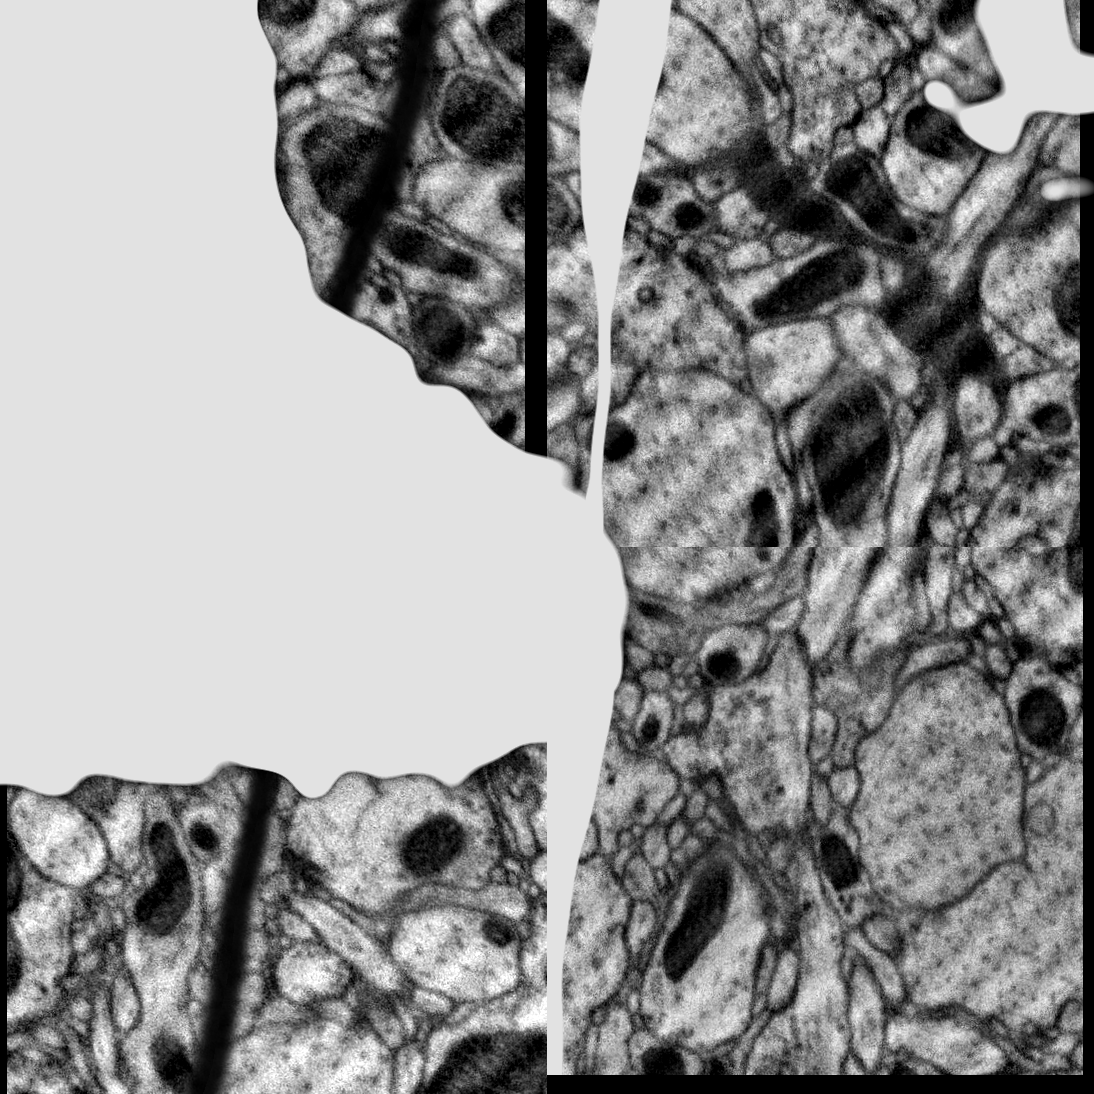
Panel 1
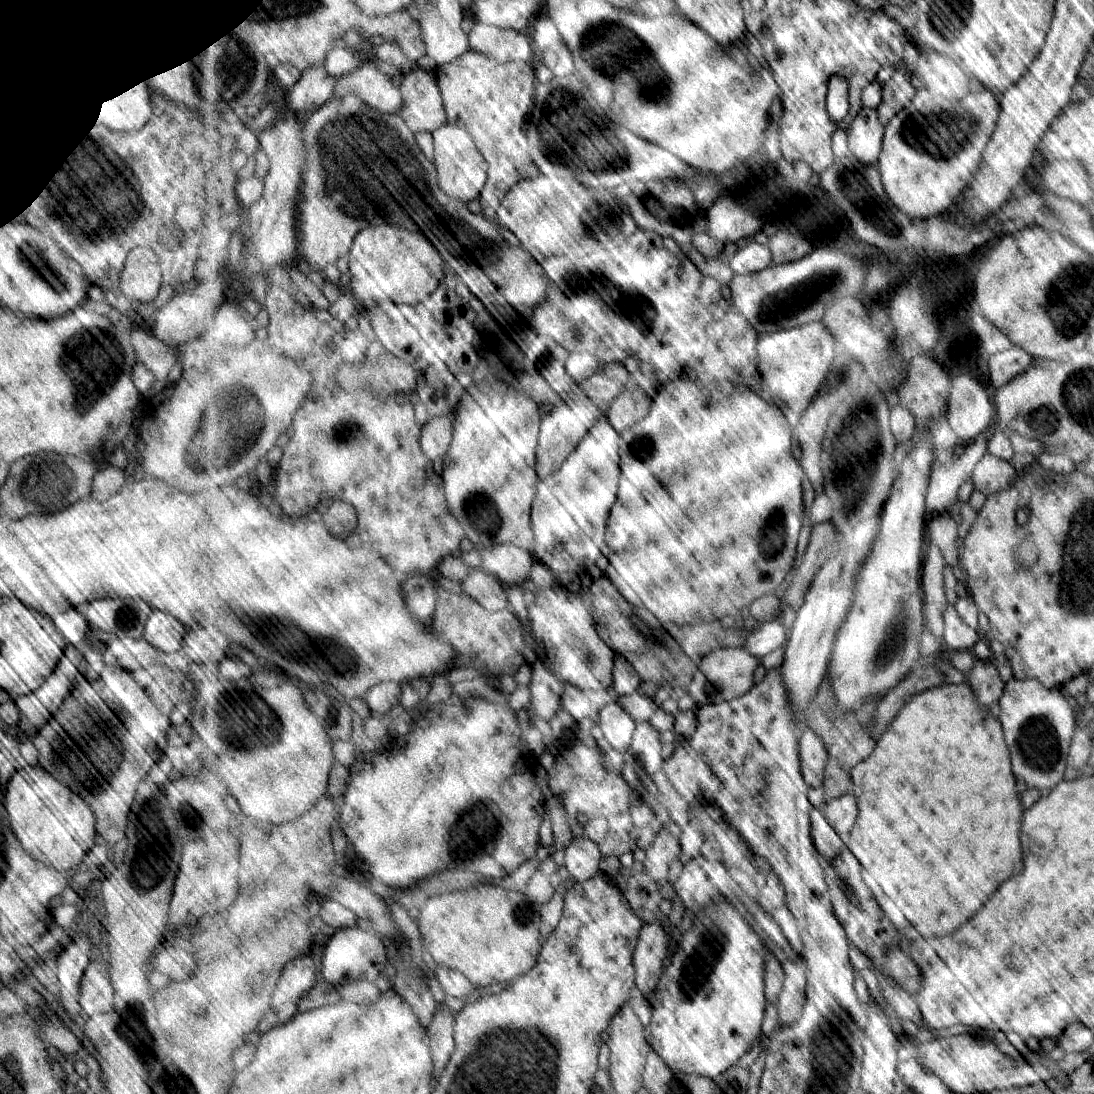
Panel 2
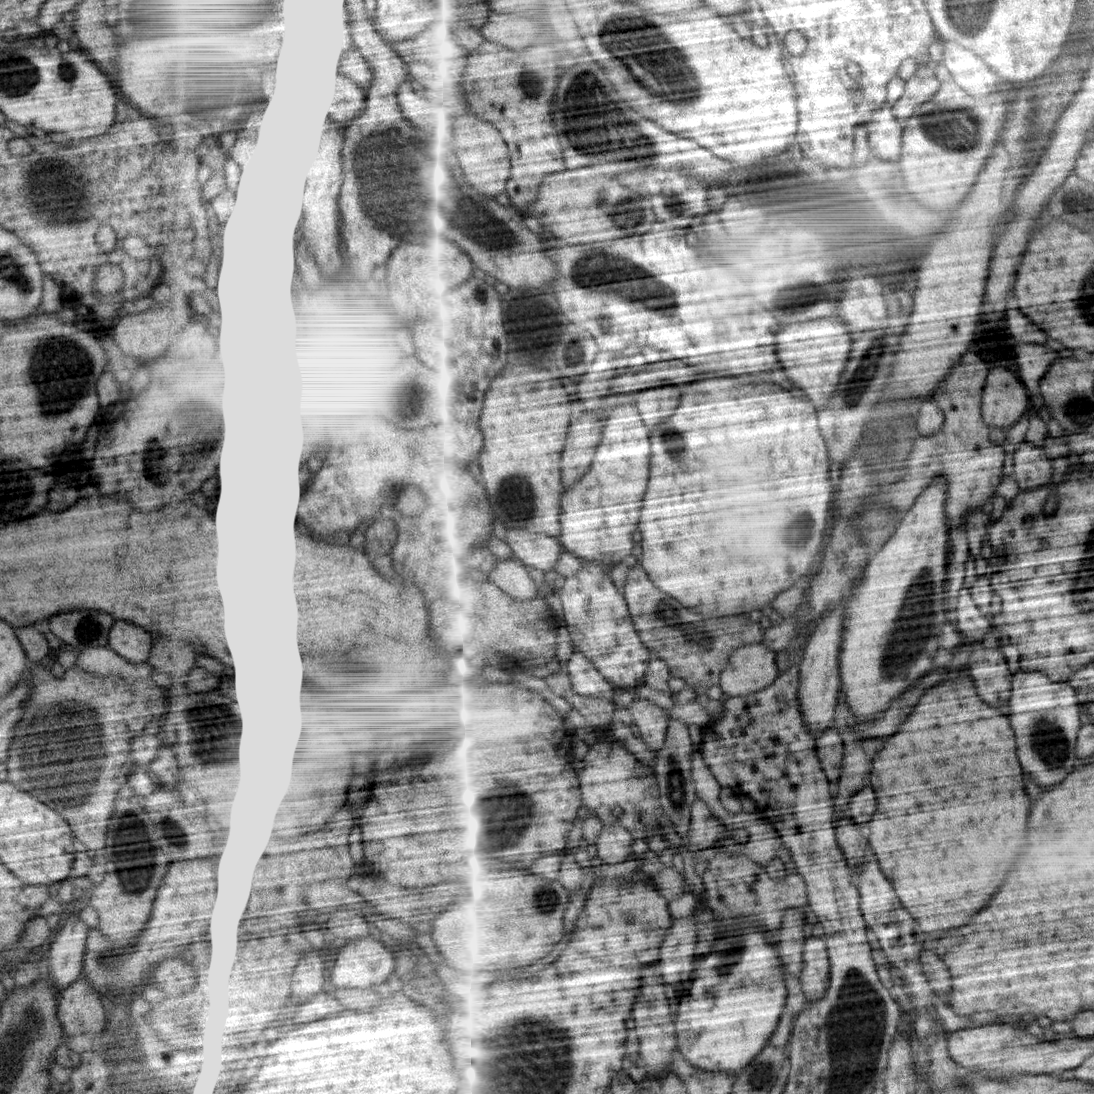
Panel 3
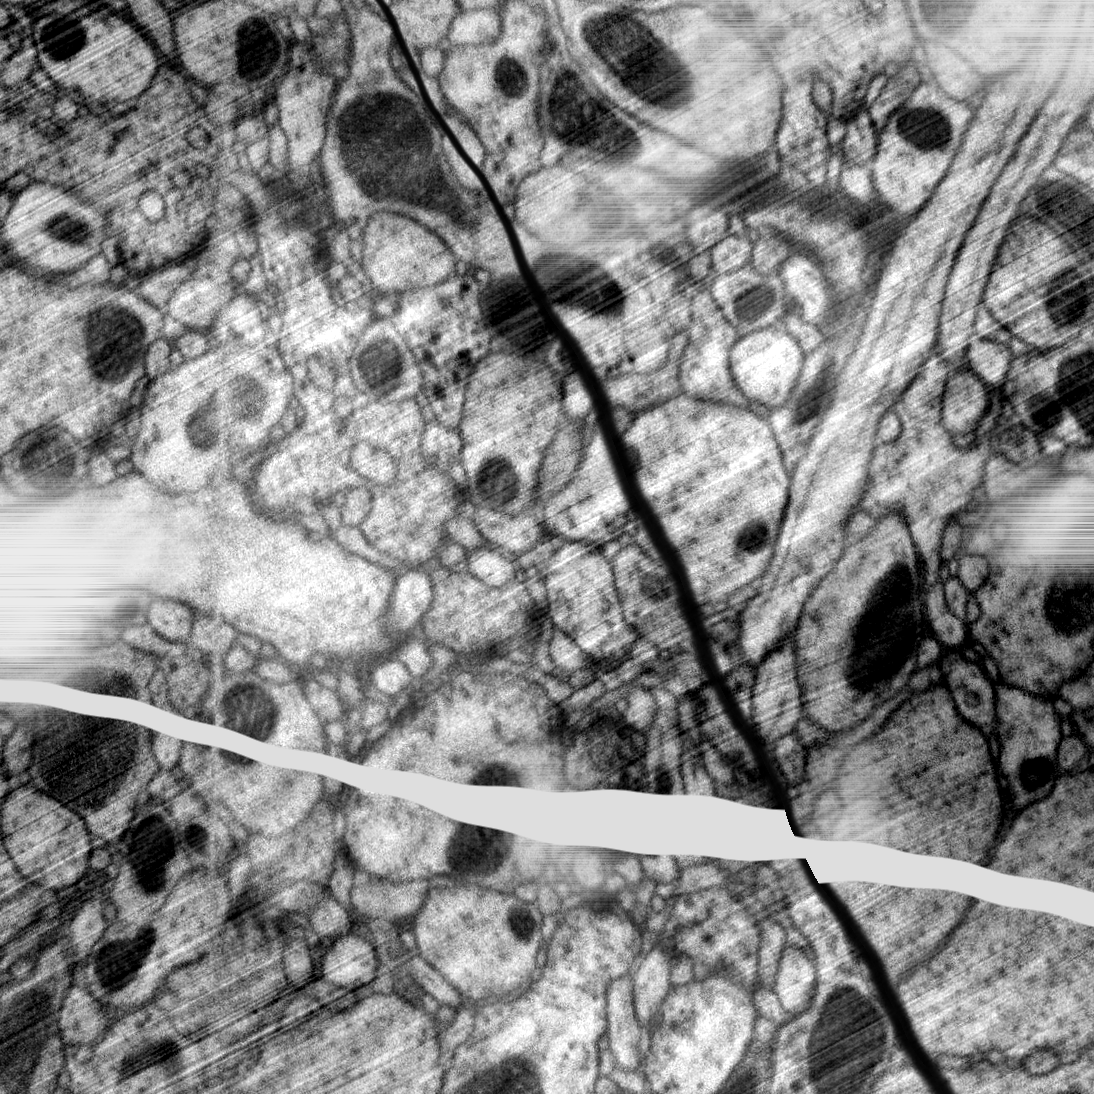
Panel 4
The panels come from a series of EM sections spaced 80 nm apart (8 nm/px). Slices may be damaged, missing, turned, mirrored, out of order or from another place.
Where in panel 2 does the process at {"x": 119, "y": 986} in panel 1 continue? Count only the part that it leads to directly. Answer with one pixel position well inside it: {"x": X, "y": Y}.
{"x": 96, "y": 996}

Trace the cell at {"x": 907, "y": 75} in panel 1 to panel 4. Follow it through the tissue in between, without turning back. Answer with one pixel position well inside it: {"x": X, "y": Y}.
{"x": 899, "y": 90}

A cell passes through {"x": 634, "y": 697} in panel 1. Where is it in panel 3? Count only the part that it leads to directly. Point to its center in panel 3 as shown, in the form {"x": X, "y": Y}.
{"x": 654, "y": 724}

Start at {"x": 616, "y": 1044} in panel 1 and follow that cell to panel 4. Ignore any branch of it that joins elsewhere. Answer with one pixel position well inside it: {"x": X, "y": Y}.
{"x": 623, "y": 1034}

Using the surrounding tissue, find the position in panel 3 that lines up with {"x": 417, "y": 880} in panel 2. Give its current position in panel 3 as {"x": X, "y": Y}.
{"x": 437, "y": 894}

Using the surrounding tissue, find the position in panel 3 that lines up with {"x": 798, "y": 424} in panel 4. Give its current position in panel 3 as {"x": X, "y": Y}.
{"x": 839, "y": 419}

